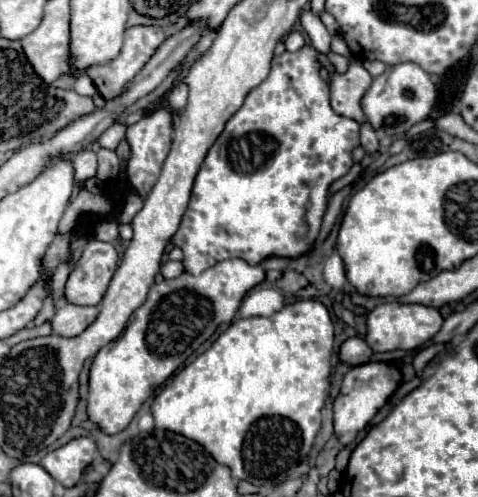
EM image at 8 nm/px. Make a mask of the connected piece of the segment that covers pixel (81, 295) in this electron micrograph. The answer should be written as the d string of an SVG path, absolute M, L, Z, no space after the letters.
M90 239L82 251L82 255L74 261L68 281L64 285L64 299L74 305L98 305L110 285L110 279L118 267L118 253L112 243Z

